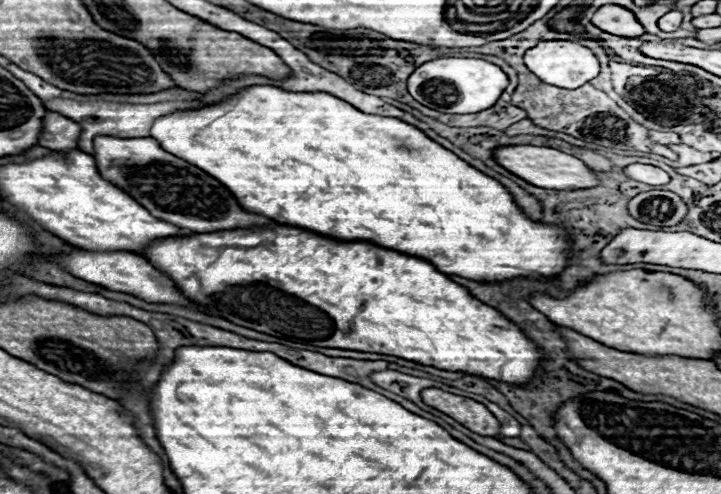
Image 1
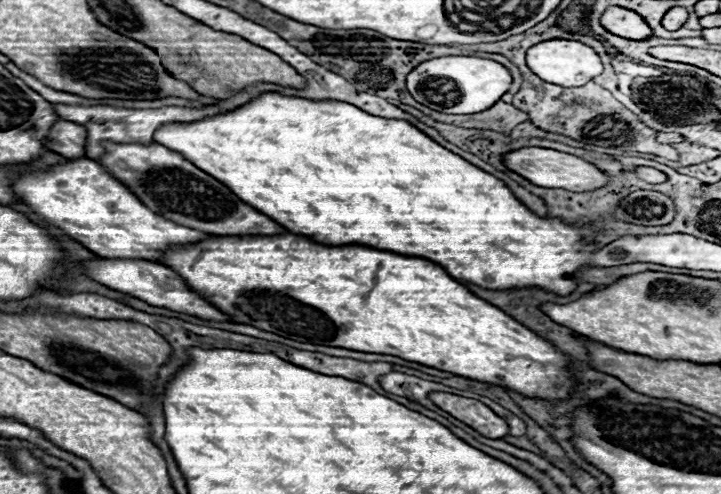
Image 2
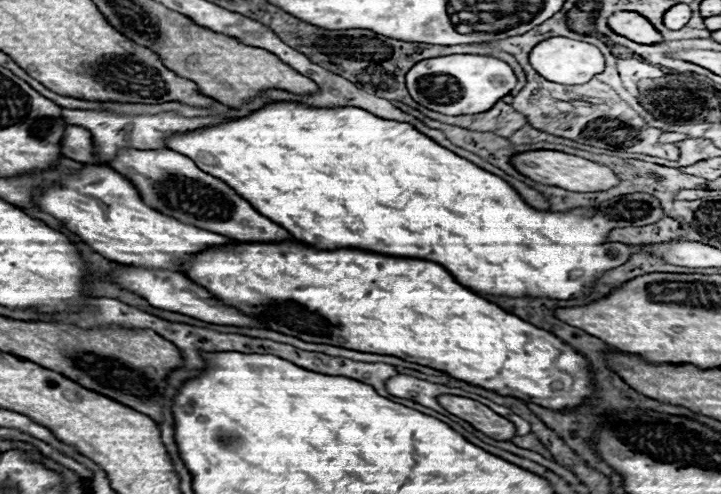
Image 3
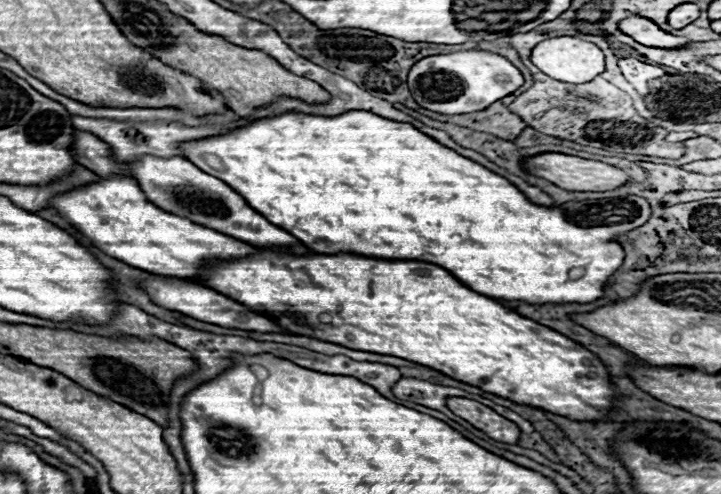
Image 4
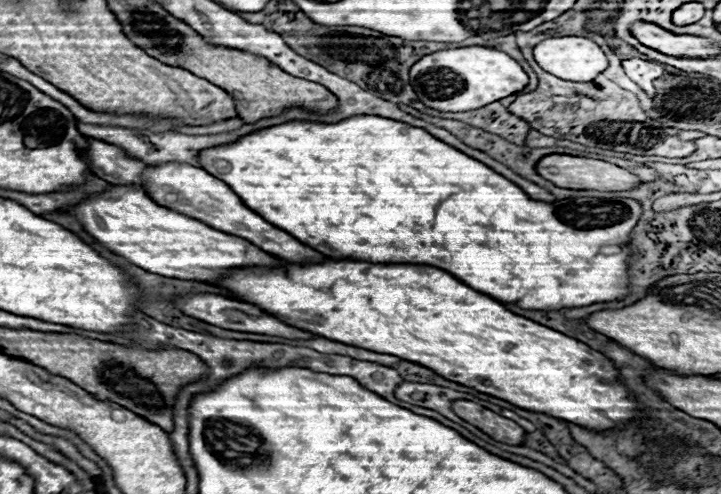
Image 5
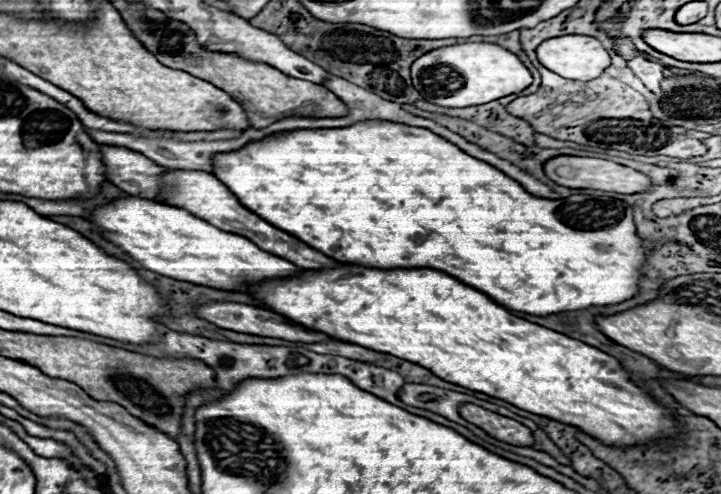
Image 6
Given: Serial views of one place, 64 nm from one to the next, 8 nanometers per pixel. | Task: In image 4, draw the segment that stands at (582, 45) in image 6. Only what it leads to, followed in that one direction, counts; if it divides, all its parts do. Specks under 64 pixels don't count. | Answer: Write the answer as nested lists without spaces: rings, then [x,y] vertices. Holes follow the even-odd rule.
[[[556,36],[556,38],[550,38],[550,40],[536,44],[532,50],[532,62],[550,78],[560,80],[560,82],[568,82],[568,84],[584,84],[604,72],[602,50],[596,44],[574,38],[574,36]]]

